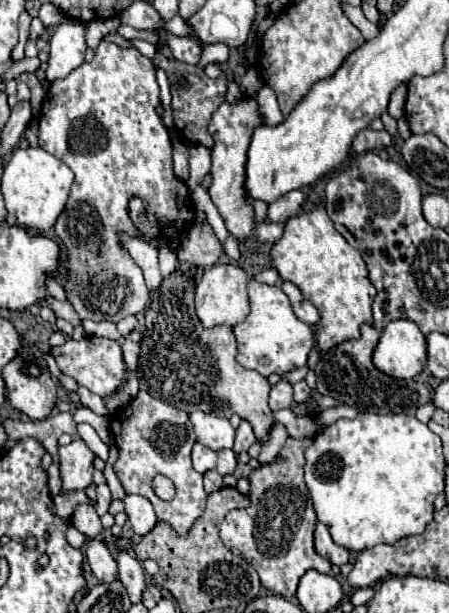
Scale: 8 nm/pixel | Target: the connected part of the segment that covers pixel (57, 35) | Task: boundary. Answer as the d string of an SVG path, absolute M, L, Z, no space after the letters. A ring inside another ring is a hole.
M63 18L57 30L51 36L51 54L49 54L49 68L47 80L53 82L57 78L65 78L71 70L83 64L85 58L85 26L77 20Z

